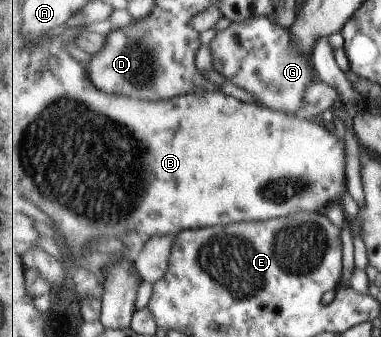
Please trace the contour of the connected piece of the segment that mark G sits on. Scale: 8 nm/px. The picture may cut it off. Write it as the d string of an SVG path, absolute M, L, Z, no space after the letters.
M255 17L232 22L223 31L218 31L210 42L213 54L213 67L227 81L252 94L263 106L284 114L298 114L305 105L305 90L318 79L311 55L303 52L297 39L288 28L278 25L272 17Z

